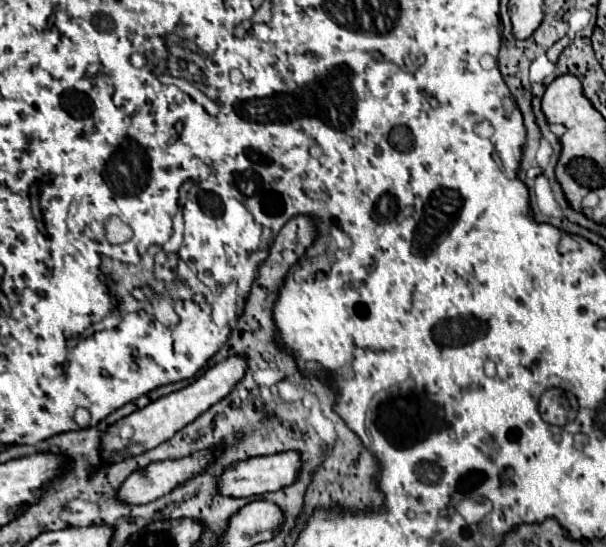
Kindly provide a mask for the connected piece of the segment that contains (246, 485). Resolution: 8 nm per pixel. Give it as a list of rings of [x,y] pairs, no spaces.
[[[286,451],[286,453],[270,455],[270,457],[254,457],[226,469],[218,481],[218,487],[222,495],[232,495],[232,497],[252,497],[252,495],[262,495],[268,491],[278,491],[282,487],[292,485],[298,479],[302,463],[304,461],[300,451]]]

